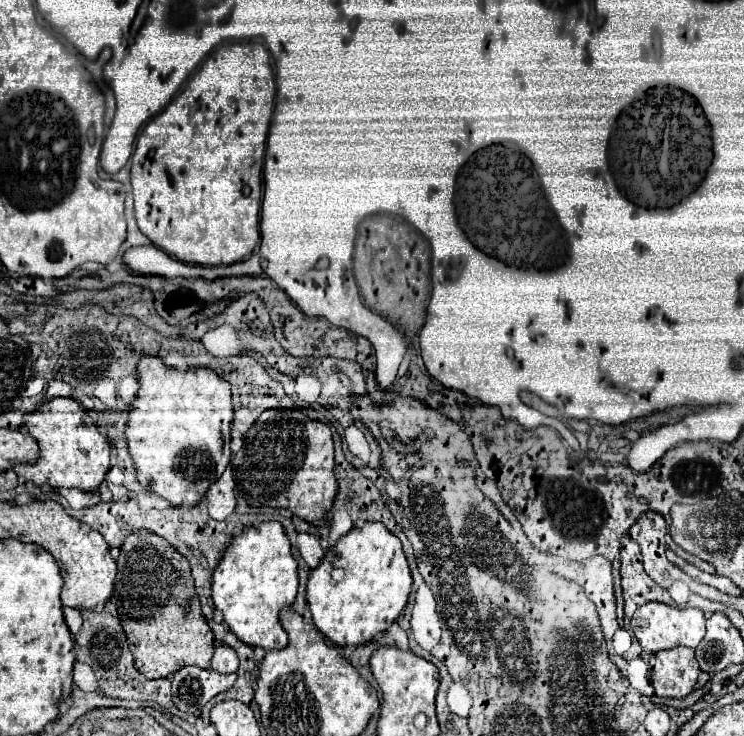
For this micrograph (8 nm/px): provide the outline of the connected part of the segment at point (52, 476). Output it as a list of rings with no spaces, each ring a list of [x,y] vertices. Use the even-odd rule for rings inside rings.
[[[47,398],[41,406],[37,406],[27,418],[25,426],[29,428],[29,434],[37,440],[41,448],[41,458],[33,464],[15,464],[13,470],[19,478],[33,482],[37,486],[53,486],[53,488],[79,488],[83,492],[93,492],[99,488],[99,484],[105,480],[105,474],[111,466],[111,454],[115,452],[113,442],[101,432],[101,428],[93,422],[87,424],[89,412],[75,400],[75,398]]]

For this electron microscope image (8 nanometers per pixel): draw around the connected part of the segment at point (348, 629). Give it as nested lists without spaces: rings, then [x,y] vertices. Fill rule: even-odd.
[[[365,522],[361,528],[355,526],[349,534],[345,534],[327,552],[325,560],[311,572],[309,584],[307,584],[307,604],[313,614],[313,624],[335,646],[339,648],[361,646],[371,642],[377,634],[385,632],[393,622],[397,622],[399,614],[407,606],[411,586],[413,586],[413,578],[411,578],[401,542],[381,522]]]

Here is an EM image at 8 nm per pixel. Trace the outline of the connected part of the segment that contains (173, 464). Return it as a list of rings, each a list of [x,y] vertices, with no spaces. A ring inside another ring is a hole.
[[[145,356],[137,364],[139,370],[139,394],[131,404],[131,418],[127,422],[127,444],[137,468],[137,480],[143,488],[163,496],[173,506],[197,506],[207,494],[209,486],[225,472],[227,462],[223,458],[223,446],[231,442],[231,386],[217,372],[209,368],[197,368],[195,372],[181,372],[169,368],[161,358]]]

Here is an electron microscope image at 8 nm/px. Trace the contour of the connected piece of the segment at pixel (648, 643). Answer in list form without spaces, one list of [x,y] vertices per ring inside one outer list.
[[[649,602],[641,606],[633,618],[631,618],[631,628],[643,650],[647,652],[659,652],[659,650],[669,650],[675,646],[691,646],[697,648],[697,644],[705,636],[705,616],[699,608],[675,608],[667,606],[663,602]]]

